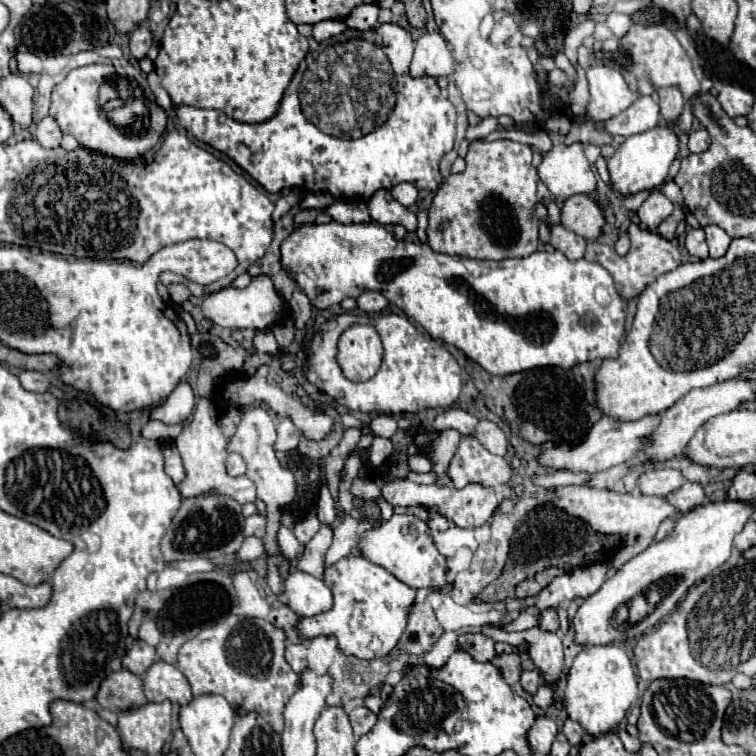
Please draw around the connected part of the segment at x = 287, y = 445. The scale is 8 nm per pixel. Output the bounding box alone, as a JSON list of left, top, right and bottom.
[275,418,301,452]

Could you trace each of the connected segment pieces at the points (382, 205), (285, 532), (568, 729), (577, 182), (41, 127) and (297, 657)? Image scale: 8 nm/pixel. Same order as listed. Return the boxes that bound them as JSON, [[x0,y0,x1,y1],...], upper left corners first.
[[367,190,417,230],[279,526,303,560],[563,720,583,746],[539,134,595,204],[35,116,61,148],[285,644,307,674]]

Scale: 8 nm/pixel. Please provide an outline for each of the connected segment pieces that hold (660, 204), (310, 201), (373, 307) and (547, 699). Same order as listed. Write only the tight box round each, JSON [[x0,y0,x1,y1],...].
[[637,190,675,230],[301,192,337,210],[357,290,389,314],[534,683,554,709]]

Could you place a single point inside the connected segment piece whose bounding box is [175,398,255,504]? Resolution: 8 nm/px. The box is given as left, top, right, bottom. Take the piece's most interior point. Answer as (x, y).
(203, 448)

